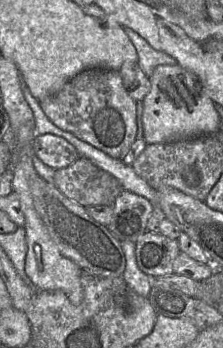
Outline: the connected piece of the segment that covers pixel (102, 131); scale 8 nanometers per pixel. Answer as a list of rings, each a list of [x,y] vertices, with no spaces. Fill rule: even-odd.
[[[83,70],[70,79],[58,93],[38,101],[54,125],[112,158],[123,160],[136,140],[136,101],[128,94],[117,70]]]

